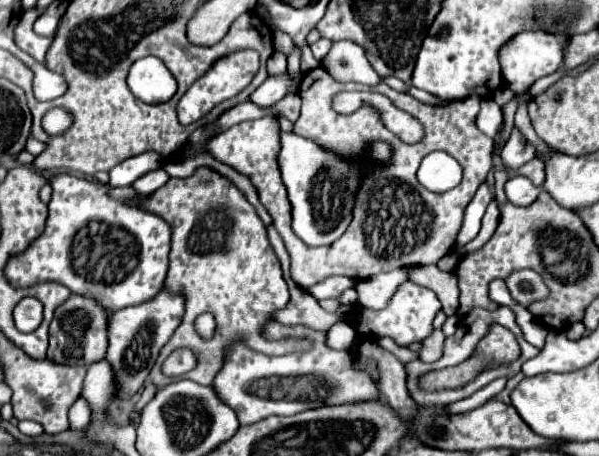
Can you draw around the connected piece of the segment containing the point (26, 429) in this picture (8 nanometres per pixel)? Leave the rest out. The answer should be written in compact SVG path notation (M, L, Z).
M19 421L19 431L29 437L37 437L43 433L43 427L37 421Z

